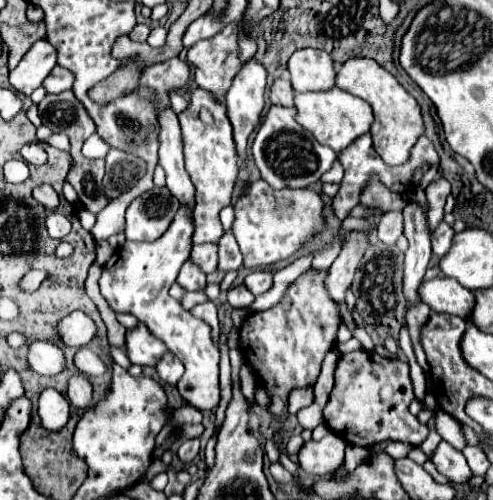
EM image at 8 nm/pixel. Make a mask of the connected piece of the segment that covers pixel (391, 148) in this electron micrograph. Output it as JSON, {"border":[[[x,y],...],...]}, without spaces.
{"border":[[[357,57],[357,59],[345,61],[345,65],[339,69],[337,87],[341,87],[343,91],[351,95],[361,97],[363,101],[371,105],[373,115],[375,115],[371,137],[373,137],[373,145],[379,157],[387,165],[403,165],[405,161],[409,161],[411,147],[425,133],[425,125],[423,125],[419,103],[399,85],[399,81],[389,71],[385,71],[381,65],[377,65],[373,59]]]}

